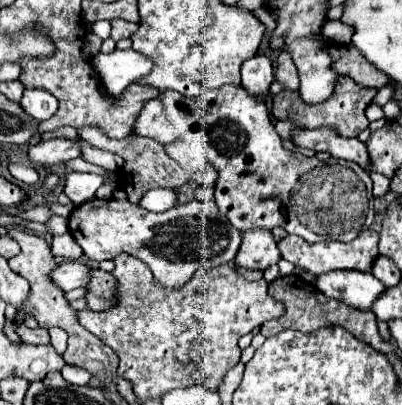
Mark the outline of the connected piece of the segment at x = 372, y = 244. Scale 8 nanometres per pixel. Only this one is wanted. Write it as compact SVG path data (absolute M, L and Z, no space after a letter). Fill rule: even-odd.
M367 229L363 233L359 233L359 237L355 237L349 243L341 243L341 241L321 241L321 243L307 243L303 237L297 235L287 235L285 239L279 241L279 251L281 257L287 259L289 263L293 263L295 267L301 267L313 275L321 275L327 271L335 271L335 269L359 269L359 271L369 271L373 259L379 255L377 251L377 241L379 241L379 233L373 229Z

